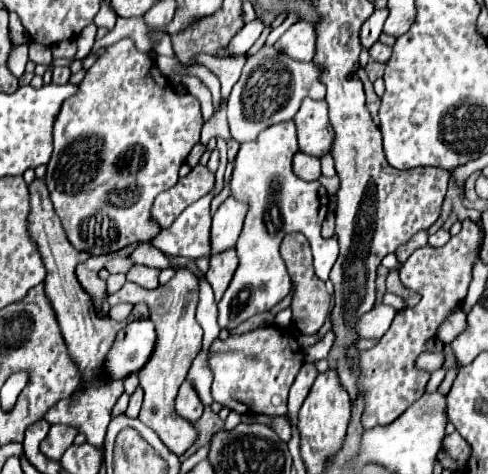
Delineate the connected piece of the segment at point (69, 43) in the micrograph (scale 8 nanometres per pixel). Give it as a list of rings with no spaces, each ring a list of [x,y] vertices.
[[[73,39],[65,40],[52,46],[54,58],[73,59],[77,52],[77,44]]]

